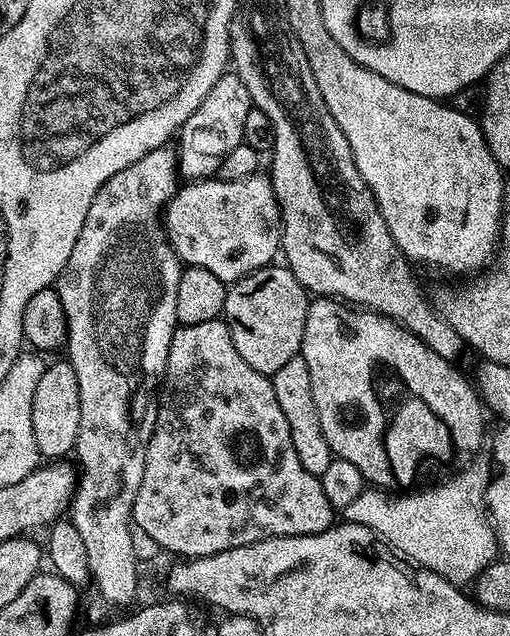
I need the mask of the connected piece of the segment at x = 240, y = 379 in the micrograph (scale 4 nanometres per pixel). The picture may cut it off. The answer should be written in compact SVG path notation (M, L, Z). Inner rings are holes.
M219 318L208 322L184 324L174 329L174 337L168 346L168 362L166 374L160 381L160 399L158 400L158 417L154 423L154 433L148 442L148 454L144 462L144 482L140 482L140 494L136 494L133 523L152 542L158 544L163 553L175 552L178 558L197 558L220 554L224 550L236 550L240 546L255 544L268 538L284 538L285 536L311 536L328 530L335 523L336 509L324 498L322 481L317 476L308 474L300 458L296 458L296 446L292 446L292 434L288 430L288 421L280 411L280 402L276 402L276 394L272 394L270 377L252 370L244 358L240 358L240 350L232 342L232 334L228 330L225 319Z

